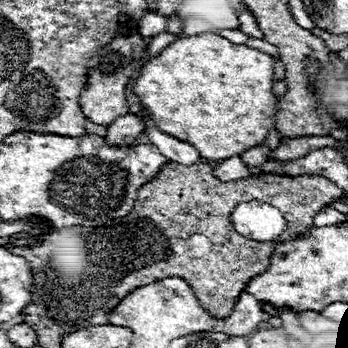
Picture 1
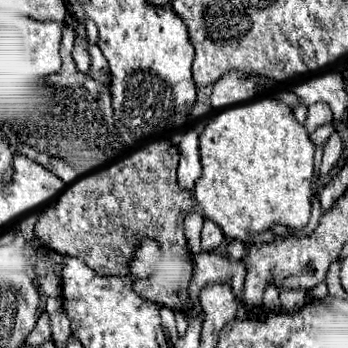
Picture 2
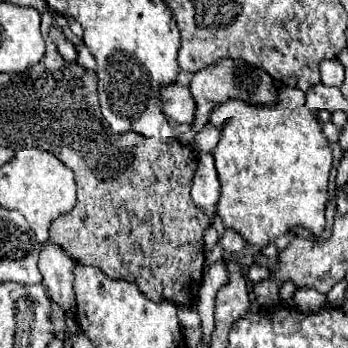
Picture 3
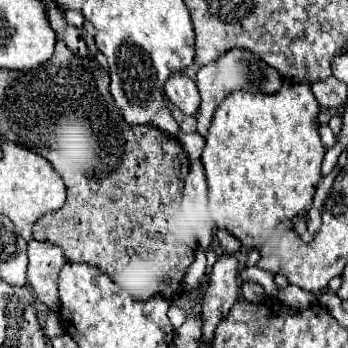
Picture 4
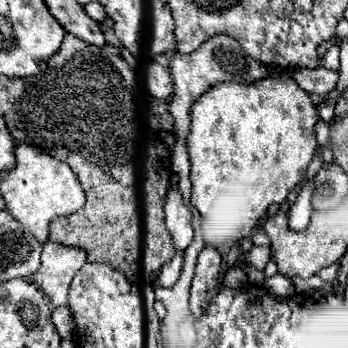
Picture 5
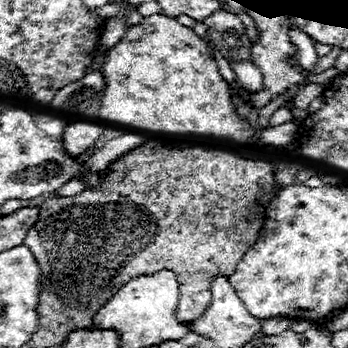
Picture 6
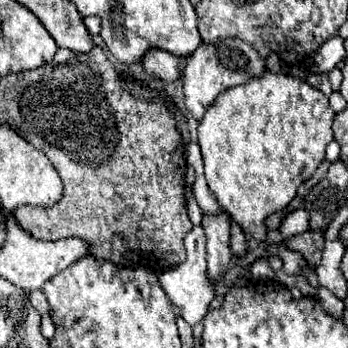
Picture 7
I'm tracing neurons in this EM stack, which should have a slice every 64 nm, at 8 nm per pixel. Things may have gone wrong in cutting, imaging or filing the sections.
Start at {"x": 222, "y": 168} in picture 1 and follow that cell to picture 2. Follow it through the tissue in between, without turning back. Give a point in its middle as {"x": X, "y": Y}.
{"x": 193, "y": 223}

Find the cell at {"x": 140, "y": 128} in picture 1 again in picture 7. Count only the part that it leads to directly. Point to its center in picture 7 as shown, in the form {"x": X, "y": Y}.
{"x": 167, "y": 67}

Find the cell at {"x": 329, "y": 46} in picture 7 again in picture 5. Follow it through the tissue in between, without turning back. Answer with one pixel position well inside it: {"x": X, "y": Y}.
{"x": 331, "y": 60}

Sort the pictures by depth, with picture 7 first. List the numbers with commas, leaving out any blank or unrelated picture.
7, 6, 5, 4, 3, 2, 1

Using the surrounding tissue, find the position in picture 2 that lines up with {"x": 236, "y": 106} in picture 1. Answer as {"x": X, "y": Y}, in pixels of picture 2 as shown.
{"x": 248, "y": 201}

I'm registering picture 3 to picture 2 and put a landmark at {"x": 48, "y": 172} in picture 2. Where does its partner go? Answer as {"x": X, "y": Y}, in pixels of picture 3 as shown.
{"x": 52, "y": 158}

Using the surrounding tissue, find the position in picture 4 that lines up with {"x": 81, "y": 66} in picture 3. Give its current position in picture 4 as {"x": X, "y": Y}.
{"x": 91, "y": 63}

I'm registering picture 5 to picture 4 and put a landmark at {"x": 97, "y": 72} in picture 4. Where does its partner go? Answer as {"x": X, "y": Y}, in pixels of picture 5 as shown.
{"x": 116, "y": 63}

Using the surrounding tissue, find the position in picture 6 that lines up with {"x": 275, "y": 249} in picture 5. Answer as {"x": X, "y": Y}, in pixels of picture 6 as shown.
{"x": 276, "y": 102}

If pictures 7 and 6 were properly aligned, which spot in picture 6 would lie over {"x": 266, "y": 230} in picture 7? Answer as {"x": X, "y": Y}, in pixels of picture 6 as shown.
{"x": 246, "y": 121}

